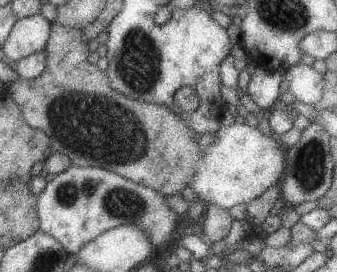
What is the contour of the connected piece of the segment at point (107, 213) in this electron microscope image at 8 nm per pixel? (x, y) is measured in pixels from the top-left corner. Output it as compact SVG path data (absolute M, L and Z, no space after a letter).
M70 166L53 176L36 198L38 231L49 234L69 253L77 253L87 242L107 230L132 225L136 227L155 248L179 238L176 230L180 216L173 213L165 198L151 188L136 184L101 168Z

